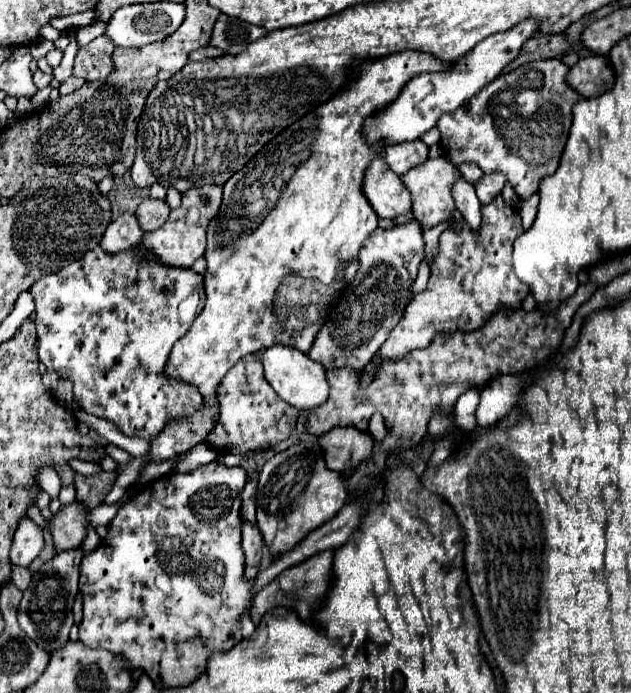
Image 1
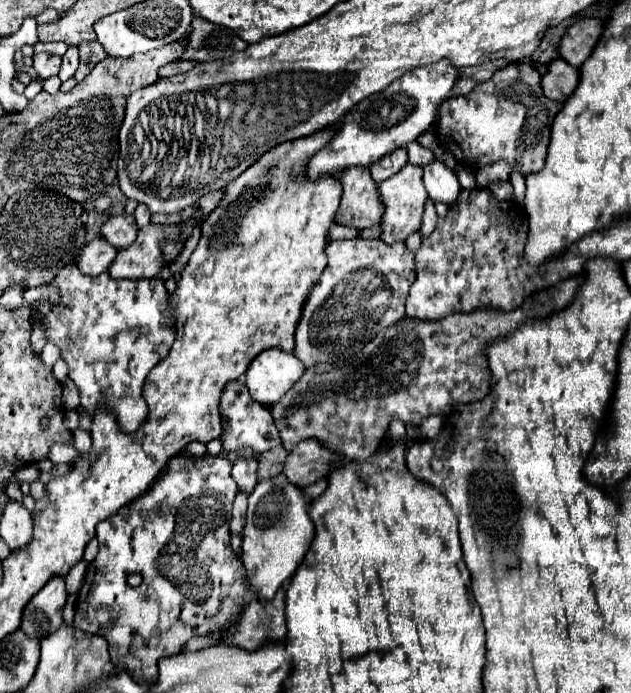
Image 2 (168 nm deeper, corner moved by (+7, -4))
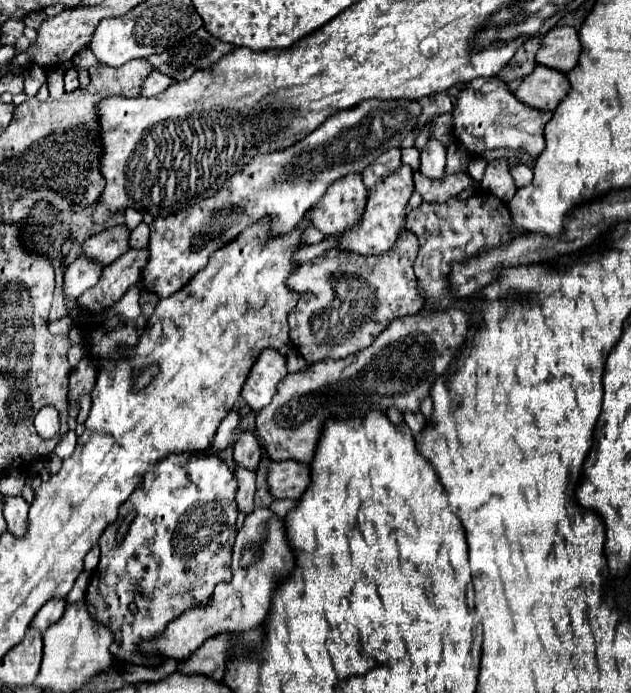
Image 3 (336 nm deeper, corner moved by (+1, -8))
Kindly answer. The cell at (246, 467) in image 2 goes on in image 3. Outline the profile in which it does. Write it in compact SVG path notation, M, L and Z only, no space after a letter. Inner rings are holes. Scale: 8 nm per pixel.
M245 431L239 435L239 439L233 445L233 459L237 465L243 465L245 469L257 471L257 465L263 459L263 451L255 433Z

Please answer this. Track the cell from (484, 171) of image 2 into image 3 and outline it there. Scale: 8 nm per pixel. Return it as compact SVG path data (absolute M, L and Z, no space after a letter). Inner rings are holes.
M519 165L519 167L511 169L511 175L513 175L513 181L517 187L525 187L533 181L533 167L531 165Z

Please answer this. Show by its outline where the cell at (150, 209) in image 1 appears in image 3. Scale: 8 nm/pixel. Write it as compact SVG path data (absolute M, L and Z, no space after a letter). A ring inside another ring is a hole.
M115 225L111 229L105 229L83 243L83 253L99 261L101 265L109 265L129 251L129 233L131 231L127 225Z

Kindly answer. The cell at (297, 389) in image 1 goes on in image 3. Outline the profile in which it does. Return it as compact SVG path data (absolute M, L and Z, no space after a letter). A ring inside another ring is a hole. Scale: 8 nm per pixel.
M263 349L241 391L247 405L255 413L269 405L279 381L283 381L285 375L287 375L285 355L281 355L277 349Z

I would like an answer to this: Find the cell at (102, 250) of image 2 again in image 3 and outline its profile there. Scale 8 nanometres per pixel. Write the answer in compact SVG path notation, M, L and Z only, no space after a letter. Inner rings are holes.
M77 257L65 271L65 285L63 293L69 297L79 297L87 289L95 287L99 283L99 277L103 273L103 265L95 265L91 257Z

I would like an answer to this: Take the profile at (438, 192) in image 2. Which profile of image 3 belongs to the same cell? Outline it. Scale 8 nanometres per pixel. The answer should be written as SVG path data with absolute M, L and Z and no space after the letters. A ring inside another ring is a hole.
M429 139L427 147L421 151L421 167L419 171L429 177L429 179L443 179L445 177L445 147L435 141L435 139Z

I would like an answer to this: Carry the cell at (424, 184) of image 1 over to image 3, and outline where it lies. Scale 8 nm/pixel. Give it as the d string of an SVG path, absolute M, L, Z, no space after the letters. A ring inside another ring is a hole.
M403 165L397 173L391 177L385 177L375 189L369 191L369 201L367 201L367 213L363 217L363 223L355 227L353 231L343 233L341 239L341 249L351 249L361 255L383 255L387 249L395 245L395 241L405 233L405 223L407 223L407 211L409 211L409 199L415 191L415 181L413 181L413 169L409 165Z

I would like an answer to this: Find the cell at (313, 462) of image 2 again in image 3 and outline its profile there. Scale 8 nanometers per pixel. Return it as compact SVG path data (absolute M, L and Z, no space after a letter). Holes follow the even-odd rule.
M279 461L269 467L269 487L277 499L299 499L305 491L311 477L307 463L299 461Z

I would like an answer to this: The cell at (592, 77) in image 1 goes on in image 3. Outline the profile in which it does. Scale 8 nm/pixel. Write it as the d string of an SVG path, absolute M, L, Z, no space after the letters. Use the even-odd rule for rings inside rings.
M537 65L531 75L517 89L517 99L545 111L555 111L563 95L567 95L571 83L567 81L565 73L555 69L547 69L545 65Z

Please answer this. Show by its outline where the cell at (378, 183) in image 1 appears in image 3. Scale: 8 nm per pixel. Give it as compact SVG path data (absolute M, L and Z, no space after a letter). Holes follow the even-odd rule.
M359 173L331 183L323 199L309 211L309 221L325 235L341 235L359 225L367 205L367 189Z

